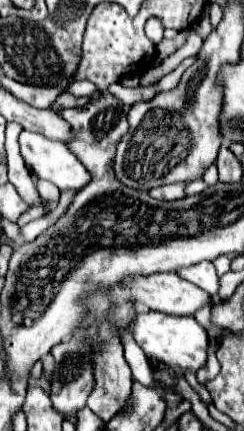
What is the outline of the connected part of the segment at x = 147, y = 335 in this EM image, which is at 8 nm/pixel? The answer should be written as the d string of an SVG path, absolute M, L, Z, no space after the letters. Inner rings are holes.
M153 310L137 314L133 322L133 336L147 354L147 358L151 360L151 364L161 364L169 368L167 372L171 372L173 376L185 376L187 372L197 372L207 362L209 336L193 316L169 316Z

